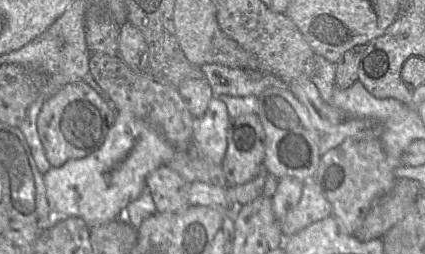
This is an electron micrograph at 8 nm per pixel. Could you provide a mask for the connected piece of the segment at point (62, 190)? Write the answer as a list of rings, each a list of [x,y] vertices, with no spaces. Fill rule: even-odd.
[[[117,111],[115,123],[108,132],[104,140],[104,143],[98,150],[96,150],[95,152],[84,158],[68,160],[61,167],[51,167],[43,175],[48,202],[54,214],[57,217],[78,217],[81,218],[90,228],[101,224],[105,224],[117,218],[122,218],[124,216],[124,211],[126,210],[127,206],[140,196],[140,194],[144,190],[144,187],[147,187],[146,185],[147,176],[158,167],[162,165],[167,165],[171,161],[173,156],[174,156],[173,148],[159,133],[157,133],[154,129],[148,126],[144,121],[135,117],[133,114],[129,112]]]

